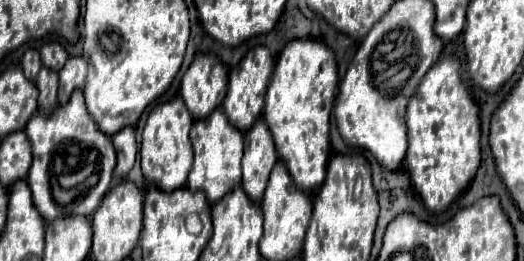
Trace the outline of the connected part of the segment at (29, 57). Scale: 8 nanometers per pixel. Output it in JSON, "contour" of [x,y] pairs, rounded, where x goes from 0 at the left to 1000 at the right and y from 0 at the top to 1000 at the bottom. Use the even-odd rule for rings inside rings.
{"contour":[[[67,184],[48,192],[48,207],[44,207],[44,222],[40,222],[40,261],[44,261],[44,276],[48,276],[48,291],[52,291],[55,307],[67,307],[71,276],[74,276],[74,261],[78,261],[78,222],[74,222],[74,199],[71,199]]]}

